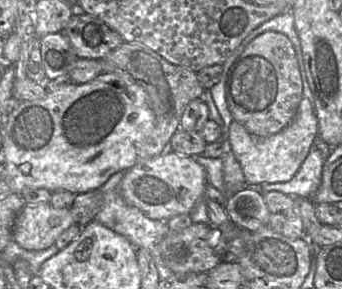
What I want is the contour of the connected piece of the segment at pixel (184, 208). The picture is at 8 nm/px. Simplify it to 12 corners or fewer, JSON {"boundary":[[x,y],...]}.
{"boundary":[[166,151],[121,182],[128,204],[167,222],[203,199],[206,171]]}

